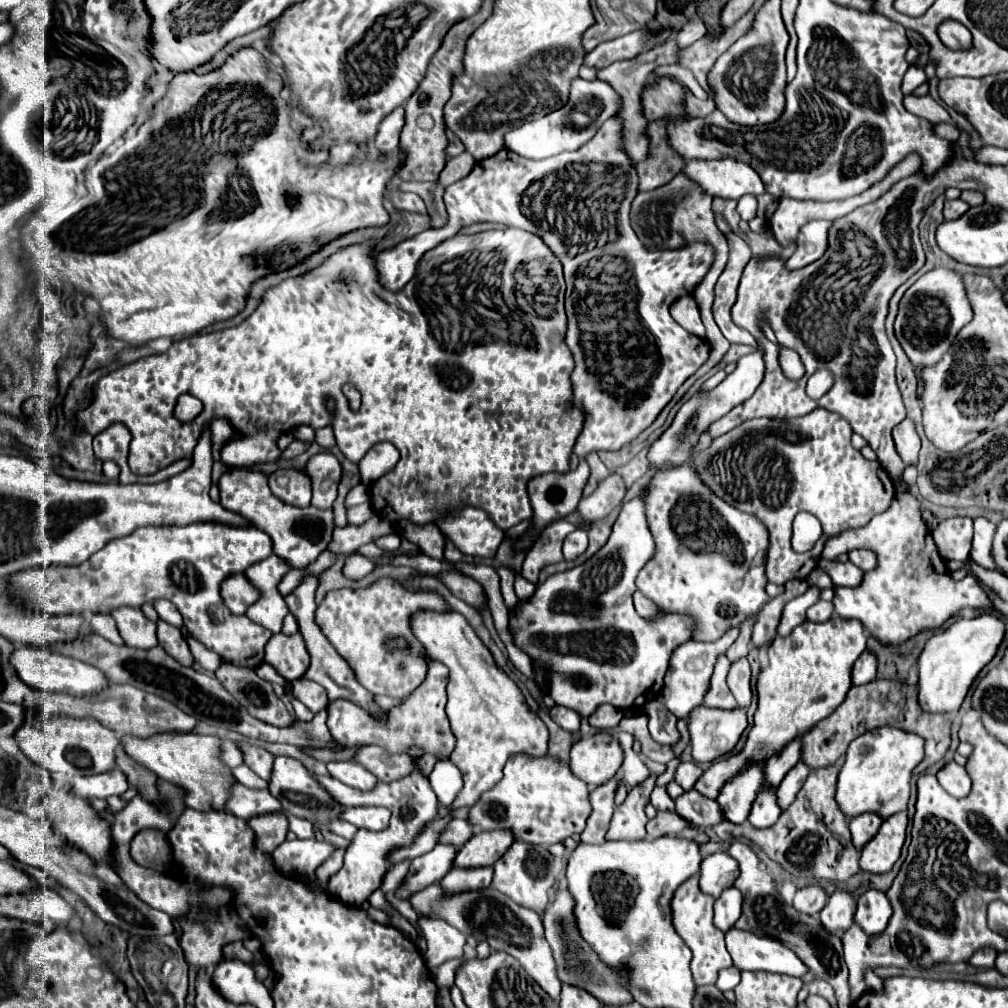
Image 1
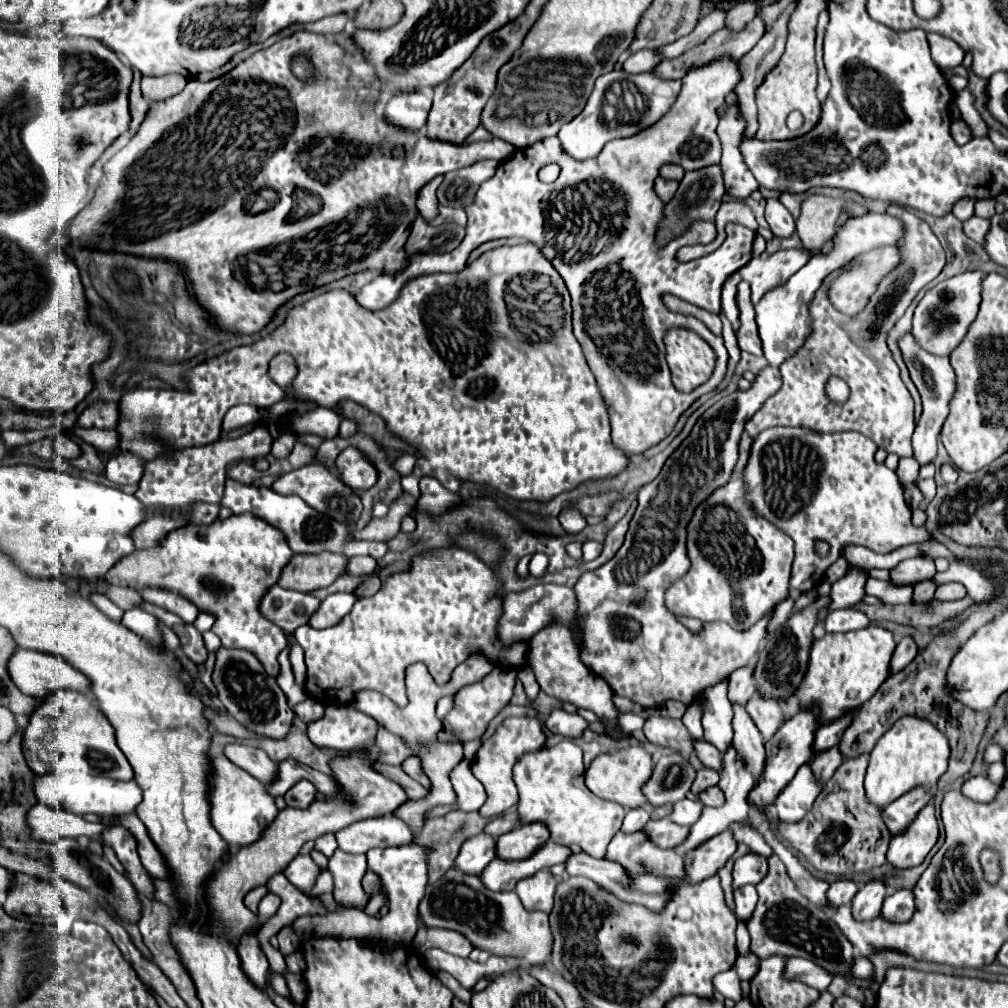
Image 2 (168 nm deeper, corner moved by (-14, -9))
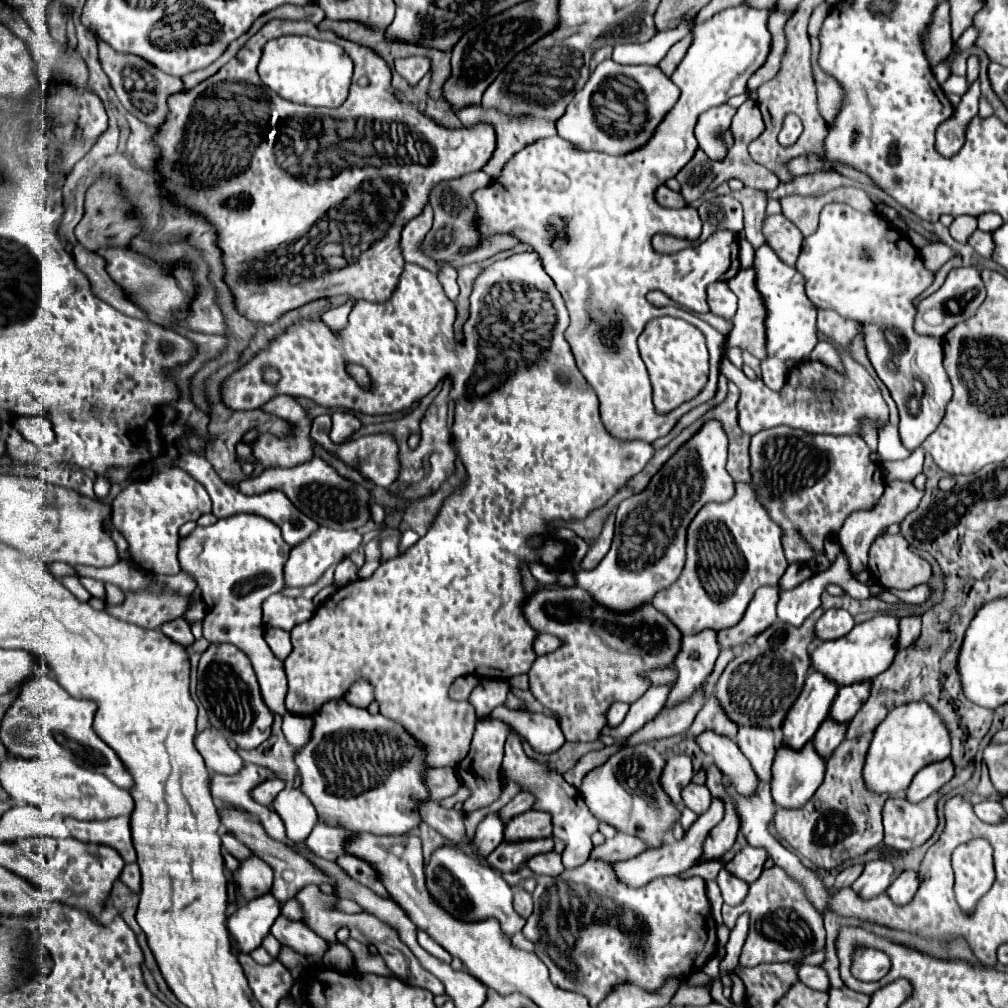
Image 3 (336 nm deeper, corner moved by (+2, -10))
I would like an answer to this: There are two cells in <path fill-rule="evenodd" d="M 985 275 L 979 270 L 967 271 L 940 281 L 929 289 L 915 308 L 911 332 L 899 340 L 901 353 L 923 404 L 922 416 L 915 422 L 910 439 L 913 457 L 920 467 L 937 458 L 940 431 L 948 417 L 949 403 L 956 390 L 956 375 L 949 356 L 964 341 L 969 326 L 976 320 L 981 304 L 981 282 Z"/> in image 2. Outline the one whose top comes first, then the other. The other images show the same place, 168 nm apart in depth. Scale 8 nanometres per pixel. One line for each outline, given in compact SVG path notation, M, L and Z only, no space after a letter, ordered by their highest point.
M979 270L967 271L940 281L929 289L915 308L912 337L921 348L935 356L949 357L968 334L969 326L976 320L981 304L981 282L986 274Z
M907 333L899 340L899 347L908 367L910 377L914 381L918 392L920 392L923 404L922 416L915 422L915 430L910 439L913 457L921 467L937 458L937 443L940 440L939 435L942 426L948 417L949 403L956 390L956 375L952 365L950 365L949 357L930 354L927 350L921 348L919 343L916 343L912 333Z

